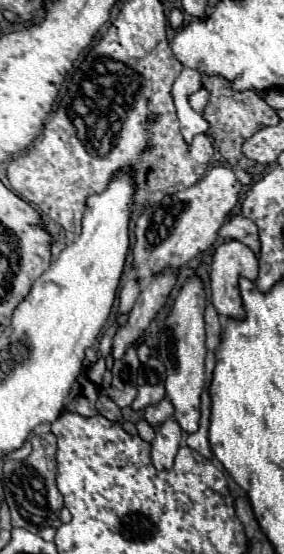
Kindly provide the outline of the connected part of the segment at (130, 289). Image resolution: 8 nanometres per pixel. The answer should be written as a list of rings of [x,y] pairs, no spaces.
[[[130,279],[130,281],[122,287],[122,291],[120,291],[118,315],[126,315],[126,313],[132,309],[132,305],[134,305],[138,293],[140,293],[140,283],[138,283],[136,279]]]

